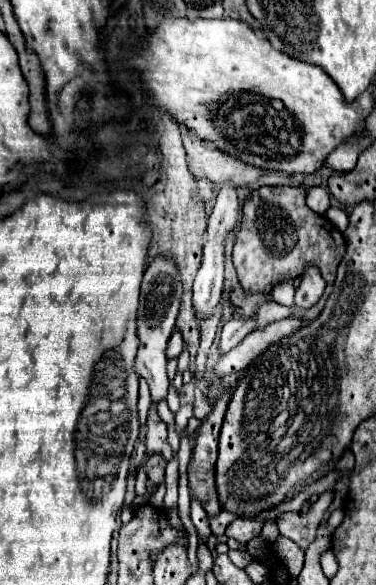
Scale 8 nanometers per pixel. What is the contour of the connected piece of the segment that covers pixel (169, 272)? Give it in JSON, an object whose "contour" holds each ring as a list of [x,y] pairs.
{"contour":[[[153,259],[151,265],[145,271],[143,283],[141,283],[141,303],[137,313],[137,337],[139,337],[139,351],[135,357],[135,373],[143,377],[151,389],[151,401],[157,407],[159,401],[167,399],[169,393],[169,379],[167,379],[167,341],[175,329],[175,319],[179,313],[181,303],[181,279],[175,263],[169,259]]]}

